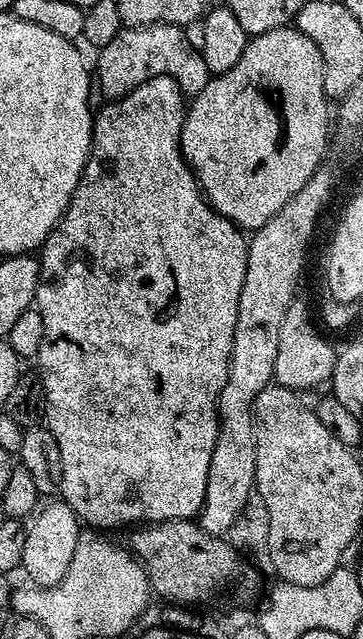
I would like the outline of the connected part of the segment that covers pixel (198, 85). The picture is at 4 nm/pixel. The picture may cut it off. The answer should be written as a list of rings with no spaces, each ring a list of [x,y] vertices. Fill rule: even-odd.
[[[154,23],[148,26],[123,27],[111,43],[99,49],[94,78],[103,92],[104,97],[117,100],[130,94],[140,83],[147,82],[156,75],[170,75],[178,84],[183,95],[193,98],[204,90],[212,75],[204,62],[199,47],[188,41],[183,27]]]

